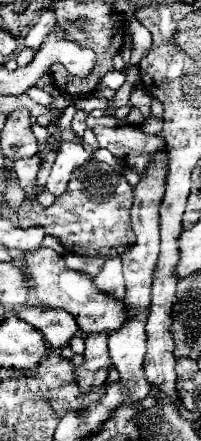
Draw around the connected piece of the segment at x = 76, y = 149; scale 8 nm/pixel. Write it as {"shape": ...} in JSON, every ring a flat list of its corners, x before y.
{"shape":[[64,128,58,132,58,140,60,140,60,148,58,148,58,156,56,156,56,162,52,166,52,172,50,172,50,178,48,178,48,184,46,188,54,194,54,196,60,196,64,190,66,190,66,184,70,180,70,174,82,166,84,162,88,162,90,158,98,160,98,162,106,162,110,164,114,170,120,170,122,164,120,160,116,160,116,156,112,156,108,150,84,150,82,146,82,140,72,132,72,128]]}

